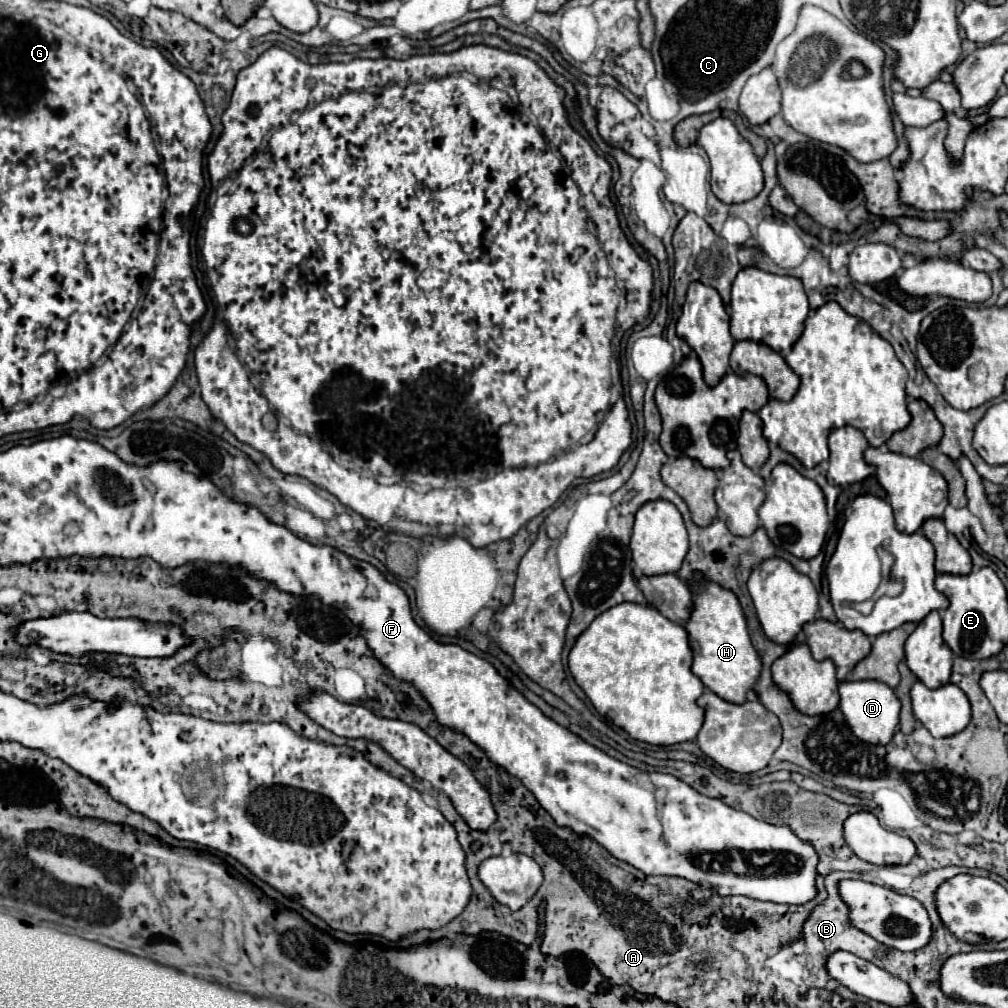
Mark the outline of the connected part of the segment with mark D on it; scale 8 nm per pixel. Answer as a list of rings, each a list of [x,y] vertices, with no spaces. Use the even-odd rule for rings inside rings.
[[[874,680],[842,682],[840,684],[840,710],[856,738],[874,746],[886,746],[892,740],[898,726],[900,702],[894,696],[894,690],[882,682],[874,682]]]

